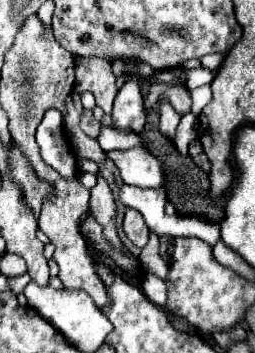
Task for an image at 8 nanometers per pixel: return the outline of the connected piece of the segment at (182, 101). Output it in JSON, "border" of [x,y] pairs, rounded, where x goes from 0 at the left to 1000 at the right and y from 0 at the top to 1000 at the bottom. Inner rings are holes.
{"border":[[[659,246],[627,275],[620,286],[667,286],[667,297],[706,320],[706,326],[729,326],[745,320],[745,303],[753,303],[753,275],[745,275],[745,258],[729,246]]]}

